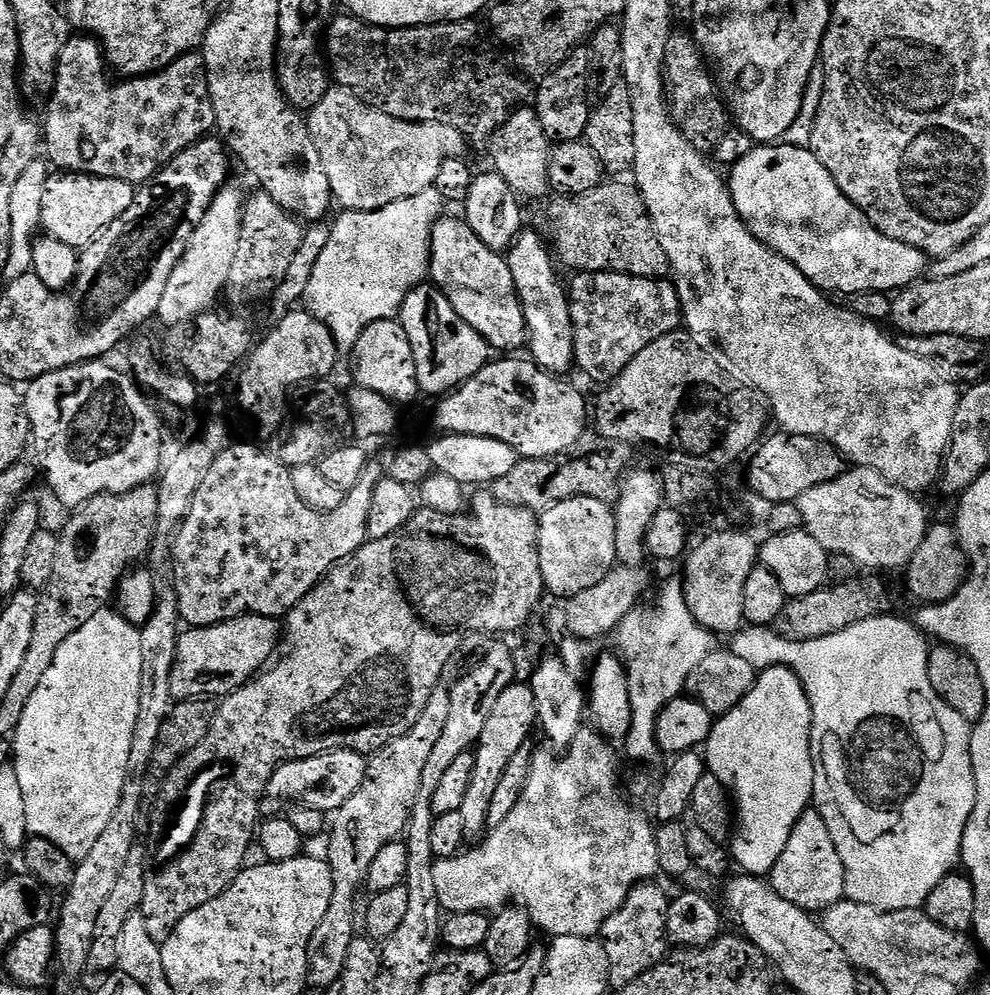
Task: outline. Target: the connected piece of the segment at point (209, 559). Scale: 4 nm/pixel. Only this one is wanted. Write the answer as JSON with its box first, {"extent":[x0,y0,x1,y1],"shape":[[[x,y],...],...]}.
{"extent":[170,443,386,628],"shape":[[[233,443],[217,458],[214,466],[210,466],[210,474],[206,474],[202,478],[202,486],[198,486],[198,492],[194,494],[194,500],[190,502],[190,510],[185,514],[178,531],[170,540],[172,549],[171,563],[174,565],[170,572],[170,579],[176,586],[176,601],[178,602],[181,621],[188,628],[205,628],[206,626],[214,626],[215,624],[221,624],[227,620],[233,620],[239,616],[247,616],[249,614],[254,616],[271,616],[273,618],[287,617],[289,610],[298,602],[302,602],[302,598],[306,598],[306,594],[310,594],[312,587],[334,565],[347,560],[368,540],[370,498],[374,498],[374,486],[378,486],[378,482],[385,479],[385,476],[386,472],[383,467],[379,468],[376,462],[370,462],[366,466],[366,470],[362,470],[362,478],[358,478],[358,482],[345,495],[342,506],[338,506],[329,512],[319,512],[310,506],[306,506],[302,502],[302,498],[298,498],[298,494],[294,490],[290,469],[282,461],[276,459],[271,451],[263,452],[262,449],[255,448],[252,444]]]}

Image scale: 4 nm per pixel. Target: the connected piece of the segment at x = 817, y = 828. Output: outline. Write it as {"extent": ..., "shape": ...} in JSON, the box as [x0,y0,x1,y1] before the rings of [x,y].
{"extent":[770,810,846,914],"shape":[[[815,810],[802,813],[790,834],[790,842],[786,842],[786,850],[782,850],[782,858],[774,862],[770,873],[772,889],[809,914],[823,914],[846,896],[844,863],[834,846],[832,833],[822,813]]]}

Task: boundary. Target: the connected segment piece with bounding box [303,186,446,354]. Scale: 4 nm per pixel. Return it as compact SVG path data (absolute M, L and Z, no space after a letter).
M433 186L422 194L384 206L382 210L364 212L345 209L334 220L330 242L326 242L326 250L322 250L322 255L314 266L314 274L310 274L303 303L314 318L321 320L331 330L341 353L351 353L353 344L358 342L366 326L397 319L410 290L429 279L428 262L432 259L430 238L437 221L445 215L444 208L446 201Z

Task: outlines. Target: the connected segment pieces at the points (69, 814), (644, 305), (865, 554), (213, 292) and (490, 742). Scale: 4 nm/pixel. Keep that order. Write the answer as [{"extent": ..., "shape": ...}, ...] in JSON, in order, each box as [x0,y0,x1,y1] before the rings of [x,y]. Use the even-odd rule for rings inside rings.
[{"extent":[14,610,142,862],"shape":[[[101,610],[89,618],[85,624],[74,634],[64,637],[64,641],[55,645],[56,653],[52,656],[52,665],[40,672],[40,681],[34,690],[34,694],[26,702],[26,710],[22,710],[22,718],[18,722],[16,731],[16,743],[14,745],[14,767],[16,769],[15,787],[18,789],[18,800],[22,805],[24,814],[25,829],[32,836],[40,836],[48,839],[54,844],[63,848],[66,855],[72,861],[79,862],[86,854],[90,854],[90,846],[98,842],[98,834],[106,830],[106,822],[114,818],[114,810],[118,810],[118,802],[122,798],[124,783],[128,777],[128,763],[130,762],[130,742],[134,738],[134,722],[138,722],[138,698],[142,686],[142,638],[140,628],[132,624],[115,611],[107,612]]]},{"extent":[570,272,682,386],"shape":[[[578,272],[571,277],[570,318],[574,338],[574,361],[594,383],[607,386],[650,342],[658,342],[682,324],[680,295],[668,278],[642,278],[617,272]]]},{"extent":[798,466,930,570],"shape":[[[852,466],[834,482],[814,486],[814,490],[806,490],[798,501],[802,510],[803,529],[813,535],[829,554],[845,555],[864,570],[880,570],[876,568],[907,569],[914,558],[914,550],[922,546],[922,538],[926,538],[930,527],[928,512],[920,505],[919,495],[902,490],[891,484],[878,470]]]},{"extent":[156,184,244,326],"shape":[[[231,184],[224,185],[212,199],[210,210],[203,216],[203,224],[199,224],[194,230],[178,266],[174,266],[174,274],[170,274],[170,282],[166,282],[162,302],[156,311],[158,320],[164,326],[181,324],[209,311],[215,305],[212,303],[215,302],[216,295],[225,291],[230,262],[234,262],[234,254],[238,250],[243,201],[244,194]]]},{"extent":[460,682,537,842],"shape":[[[513,682],[509,688],[498,694],[498,702],[494,702],[494,710],[490,710],[490,718],[486,718],[486,726],[482,729],[482,738],[474,749],[476,761],[474,774],[470,774],[470,786],[466,789],[466,798],[462,798],[460,813],[464,823],[464,838],[468,842],[476,842],[485,835],[488,828],[490,801],[498,781],[502,779],[502,770],[510,766],[510,758],[518,754],[529,743],[528,735],[532,727],[537,727],[536,699],[527,683]]]}]

